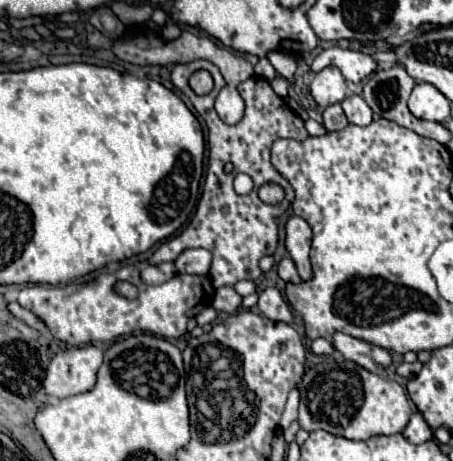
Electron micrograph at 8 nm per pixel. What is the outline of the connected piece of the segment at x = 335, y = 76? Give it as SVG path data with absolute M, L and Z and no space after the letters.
M327 67L319 73L315 73L315 77L311 81L311 95L321 107L341 103L347 97L345 77L341 75L341 71L337 67Z

